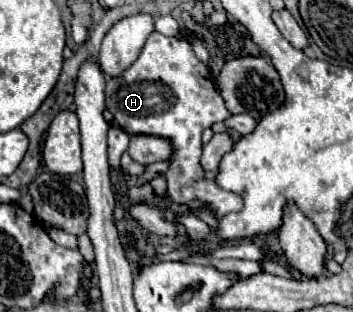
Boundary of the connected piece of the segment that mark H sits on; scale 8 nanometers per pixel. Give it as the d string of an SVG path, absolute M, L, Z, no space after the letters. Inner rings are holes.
M159 31L151 33L137 61L121 75L107 81L105 95L107 109L113 115L113 125L129 135L155 135L171 143L173 155L169 159L165 179L173 203L185 205L195 199L207 203L207 209L195 209L193 215L205 221L209 227L215 227L223 215L243 209L243 199L239 195L223 191L213 179L203 177L203 167L199 161L203 149L201 133L213 123L229 119L231 113L213 85L209 67L195 57L193 45L189 41L165 37Z

